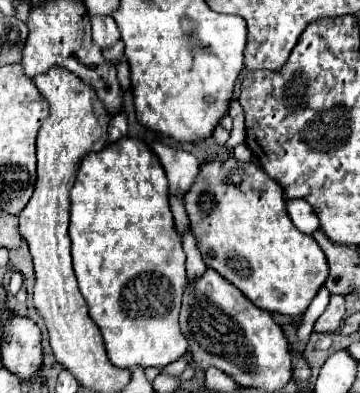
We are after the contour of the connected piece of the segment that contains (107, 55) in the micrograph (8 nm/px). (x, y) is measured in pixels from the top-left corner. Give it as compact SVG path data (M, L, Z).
M122 41L114 43L114 47L110 47L110 51L102 51L102 55L104 55L104 59L108 59L110 65L118 65L124 57L124 43Z

